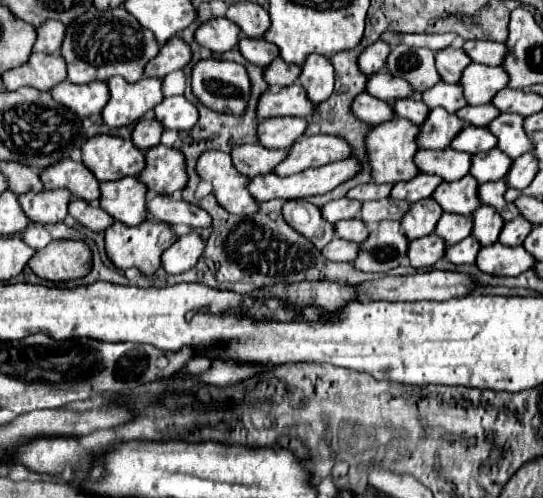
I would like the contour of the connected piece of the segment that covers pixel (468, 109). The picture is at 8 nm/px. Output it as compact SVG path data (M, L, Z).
M465 105L457 111L457 117L461 117L467 125L475 127L487 127L495 117L499 115L499 109L493 109L493 105Z

